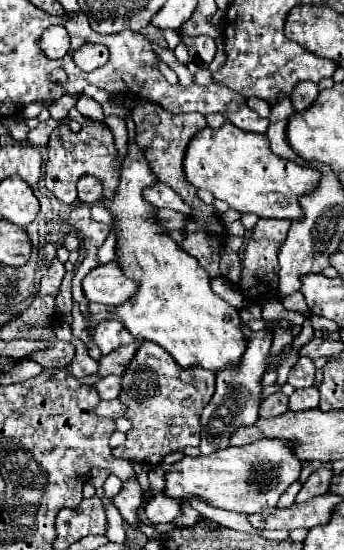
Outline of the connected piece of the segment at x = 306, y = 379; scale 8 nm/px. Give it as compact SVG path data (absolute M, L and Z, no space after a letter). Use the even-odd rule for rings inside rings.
M300 357L298 363L292 367L292 371L288 375L288 383L294 385L296 389L312 387L314 385L314 373L316 373L314 363L310 359L306 359L306 357Z

